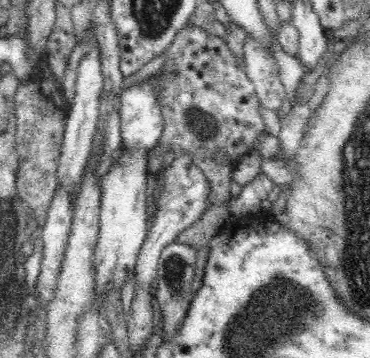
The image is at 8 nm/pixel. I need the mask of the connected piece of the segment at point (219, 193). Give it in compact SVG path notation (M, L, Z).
M186 23L177 33L172 44L163 52L165 63L157 74L163 74L159 84L159 104L164 117L164 132L160 144L174 151L192 157L193 163L202 170L210 183L207 196L207 207L211 204L220 206L230 198L230 183L233 168L241 156L253 150L256 138L265 131L265 125L260 113L261 106L255 86L247 77L243 59L238 59L228 48L224 38L204 30L200 26Z

